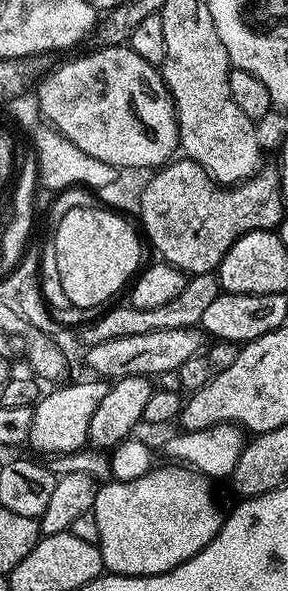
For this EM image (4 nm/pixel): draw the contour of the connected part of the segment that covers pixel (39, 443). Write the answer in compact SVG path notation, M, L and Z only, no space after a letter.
M92 379L93 381L77 381L74 385L62 384L44 394L40 401L33 406L31 431L28 444L34 445L41 453L60 455L62 453L76 453L86 448L91 427L91 415L95 415L95 407L103 403L103 395L107 395L110 382L105 379Z

